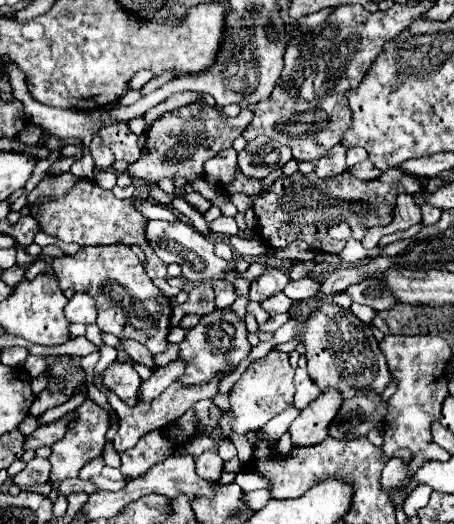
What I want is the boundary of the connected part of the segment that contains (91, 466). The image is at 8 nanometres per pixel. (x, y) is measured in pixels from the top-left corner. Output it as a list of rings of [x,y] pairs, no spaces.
[[[94,458],[94,460],[90,460],[82,470],[80,470],[80,474],[78,474],[78,478],[82,478],[82,480],[86,480],[86,478],[92,478],[92,476],[96,476],[96,474],[100,474],[100,470],[104,468],[104,462],[102,462],[102,458]]]

